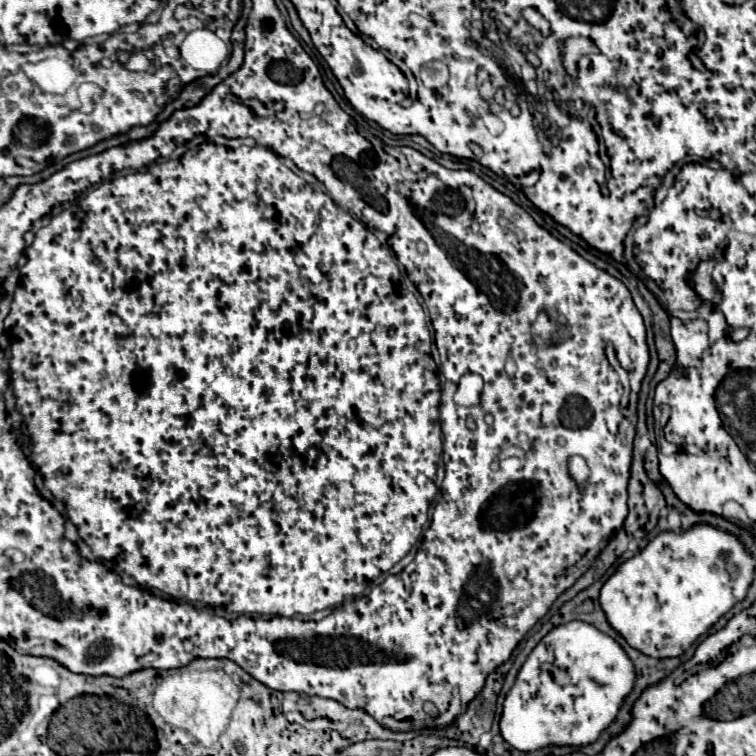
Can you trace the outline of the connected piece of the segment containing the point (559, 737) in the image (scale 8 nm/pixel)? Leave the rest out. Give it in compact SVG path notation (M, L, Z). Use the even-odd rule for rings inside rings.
M570 621L564 625L554 627L530 653L521 667L512 689L506 695L502 717L500 717L500 733L506 743L510 743L514 749L530 753L544 747L586 747L600 739L602 731L610 727L618 711L624 703L624 697L632 691L632 685L636 681L634 665L626 651L606 633L596 629L594 625L588 625L584 621ZM557 681L567 681L566 686L560 686Z

